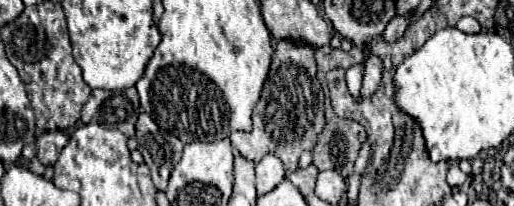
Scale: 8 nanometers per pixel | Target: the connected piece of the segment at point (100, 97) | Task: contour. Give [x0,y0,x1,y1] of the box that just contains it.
[81,87,139,137]

